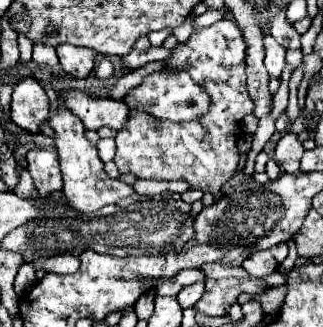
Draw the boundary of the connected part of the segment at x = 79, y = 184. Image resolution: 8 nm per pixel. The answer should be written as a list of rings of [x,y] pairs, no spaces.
[[[60,101],[60,111],[56,115],[50,115],[48,123],[56,131],[54,141],[56,141],[56,147],[60,153],[60,167],[64,165],[64,171],[62,171],[64,189],[62,191],[64,191],[64,197],[72,209],[76,209],[78,213],[92,213],[104,205],[118,203],[120,199],[130,197],[134,193],[132,185],[126,185],[118,179],[110,179],[106,175],[104,163],[98,157],[96,145],[86,139],[86,135],[84,135],[86,129],[82,127],[82,123],[78,123],[78,119],[74,119],[74,115],[70,115],[70,111],[64,109],[62,101]]]

